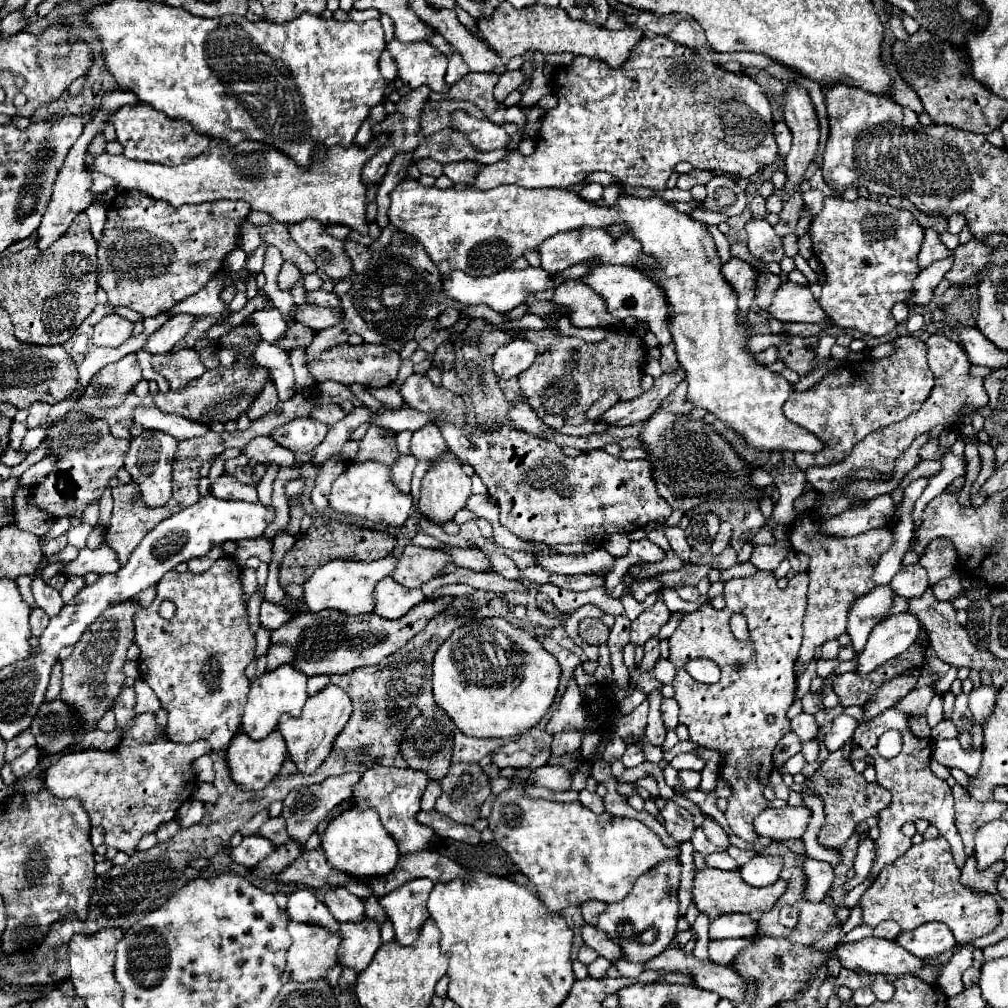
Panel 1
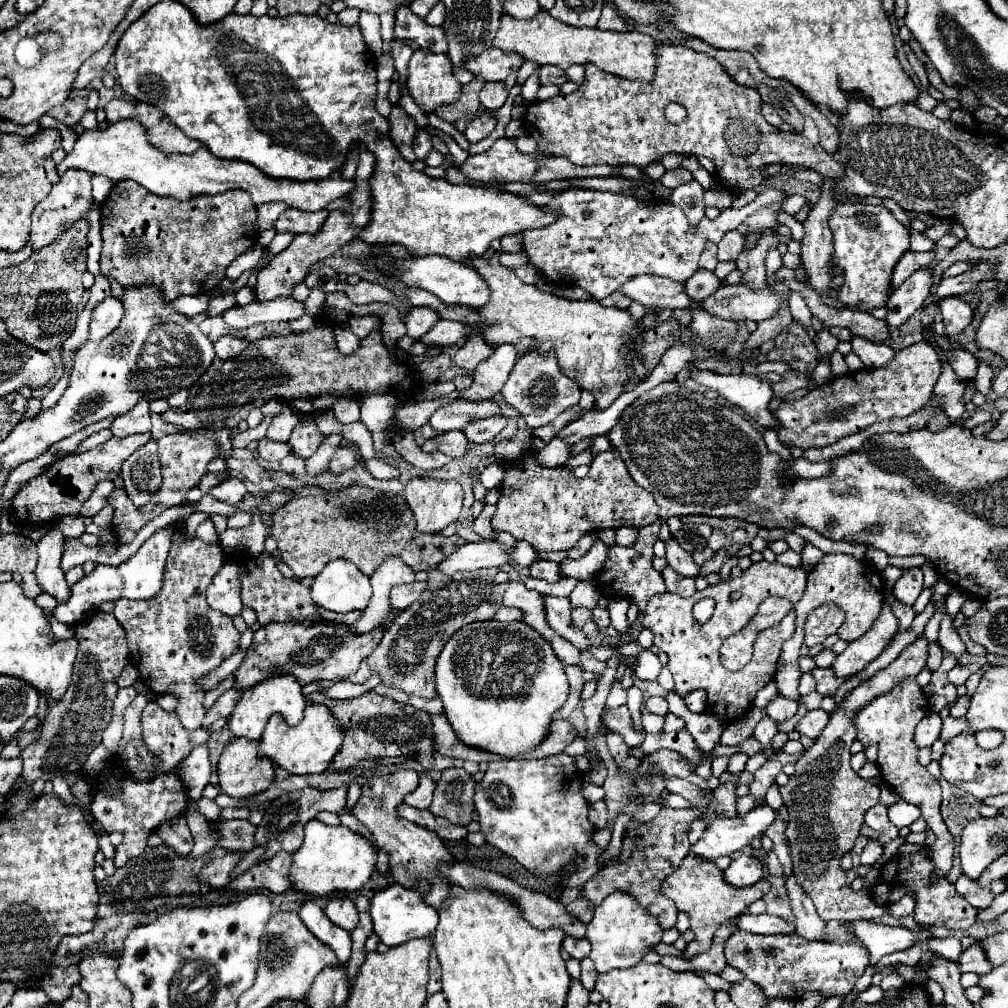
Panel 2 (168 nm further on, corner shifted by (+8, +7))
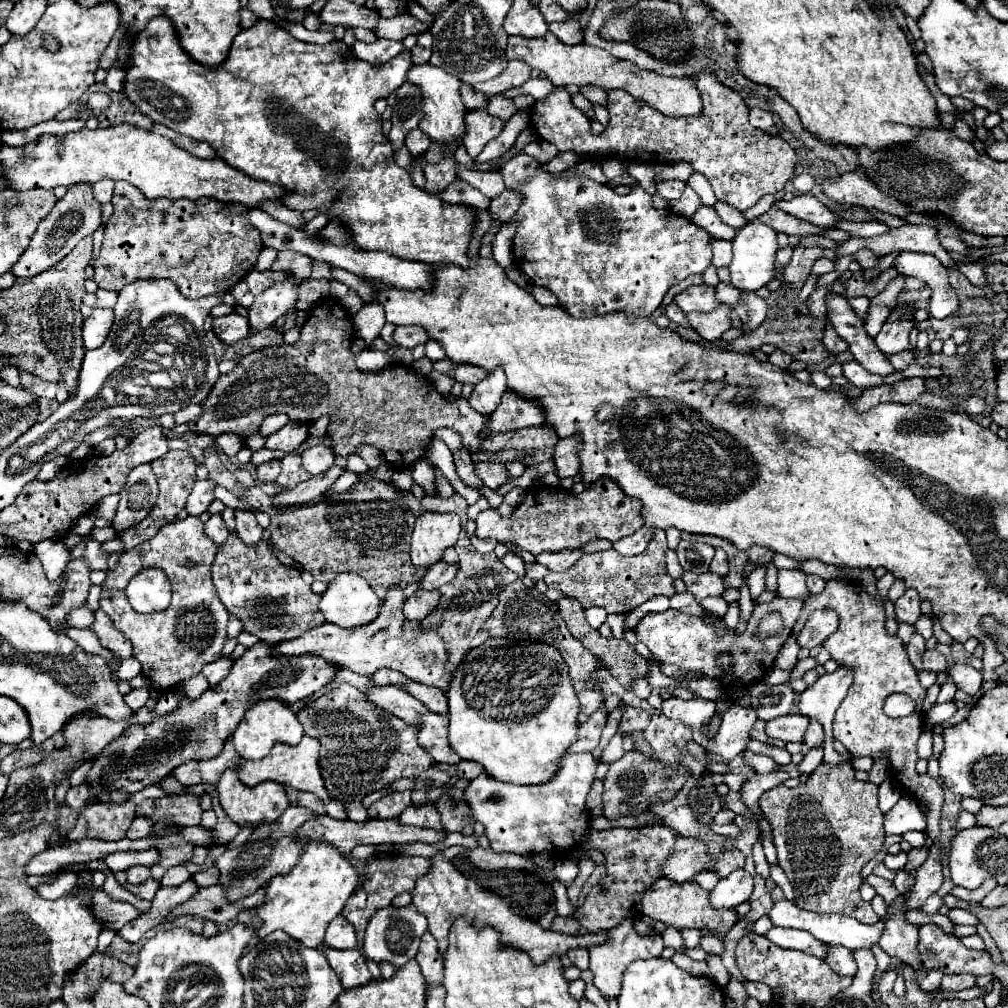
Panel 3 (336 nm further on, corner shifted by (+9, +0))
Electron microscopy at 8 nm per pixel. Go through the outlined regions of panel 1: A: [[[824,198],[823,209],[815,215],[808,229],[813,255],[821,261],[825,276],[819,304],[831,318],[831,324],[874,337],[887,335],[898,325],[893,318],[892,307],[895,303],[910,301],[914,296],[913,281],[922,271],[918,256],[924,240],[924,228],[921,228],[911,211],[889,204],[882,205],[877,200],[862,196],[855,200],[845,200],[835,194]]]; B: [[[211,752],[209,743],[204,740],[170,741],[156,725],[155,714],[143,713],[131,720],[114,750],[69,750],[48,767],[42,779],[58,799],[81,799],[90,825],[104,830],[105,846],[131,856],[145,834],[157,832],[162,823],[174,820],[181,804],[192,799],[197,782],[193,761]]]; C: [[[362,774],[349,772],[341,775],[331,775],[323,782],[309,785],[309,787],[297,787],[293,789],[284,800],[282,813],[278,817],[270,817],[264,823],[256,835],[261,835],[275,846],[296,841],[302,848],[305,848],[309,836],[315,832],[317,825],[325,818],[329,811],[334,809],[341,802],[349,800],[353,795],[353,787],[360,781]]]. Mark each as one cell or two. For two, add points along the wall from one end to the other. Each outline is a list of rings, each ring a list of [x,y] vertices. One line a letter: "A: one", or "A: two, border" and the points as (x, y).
A: one
B: one
C: two, border (280, 813), (285, 822), (288, 835), (292, 839)

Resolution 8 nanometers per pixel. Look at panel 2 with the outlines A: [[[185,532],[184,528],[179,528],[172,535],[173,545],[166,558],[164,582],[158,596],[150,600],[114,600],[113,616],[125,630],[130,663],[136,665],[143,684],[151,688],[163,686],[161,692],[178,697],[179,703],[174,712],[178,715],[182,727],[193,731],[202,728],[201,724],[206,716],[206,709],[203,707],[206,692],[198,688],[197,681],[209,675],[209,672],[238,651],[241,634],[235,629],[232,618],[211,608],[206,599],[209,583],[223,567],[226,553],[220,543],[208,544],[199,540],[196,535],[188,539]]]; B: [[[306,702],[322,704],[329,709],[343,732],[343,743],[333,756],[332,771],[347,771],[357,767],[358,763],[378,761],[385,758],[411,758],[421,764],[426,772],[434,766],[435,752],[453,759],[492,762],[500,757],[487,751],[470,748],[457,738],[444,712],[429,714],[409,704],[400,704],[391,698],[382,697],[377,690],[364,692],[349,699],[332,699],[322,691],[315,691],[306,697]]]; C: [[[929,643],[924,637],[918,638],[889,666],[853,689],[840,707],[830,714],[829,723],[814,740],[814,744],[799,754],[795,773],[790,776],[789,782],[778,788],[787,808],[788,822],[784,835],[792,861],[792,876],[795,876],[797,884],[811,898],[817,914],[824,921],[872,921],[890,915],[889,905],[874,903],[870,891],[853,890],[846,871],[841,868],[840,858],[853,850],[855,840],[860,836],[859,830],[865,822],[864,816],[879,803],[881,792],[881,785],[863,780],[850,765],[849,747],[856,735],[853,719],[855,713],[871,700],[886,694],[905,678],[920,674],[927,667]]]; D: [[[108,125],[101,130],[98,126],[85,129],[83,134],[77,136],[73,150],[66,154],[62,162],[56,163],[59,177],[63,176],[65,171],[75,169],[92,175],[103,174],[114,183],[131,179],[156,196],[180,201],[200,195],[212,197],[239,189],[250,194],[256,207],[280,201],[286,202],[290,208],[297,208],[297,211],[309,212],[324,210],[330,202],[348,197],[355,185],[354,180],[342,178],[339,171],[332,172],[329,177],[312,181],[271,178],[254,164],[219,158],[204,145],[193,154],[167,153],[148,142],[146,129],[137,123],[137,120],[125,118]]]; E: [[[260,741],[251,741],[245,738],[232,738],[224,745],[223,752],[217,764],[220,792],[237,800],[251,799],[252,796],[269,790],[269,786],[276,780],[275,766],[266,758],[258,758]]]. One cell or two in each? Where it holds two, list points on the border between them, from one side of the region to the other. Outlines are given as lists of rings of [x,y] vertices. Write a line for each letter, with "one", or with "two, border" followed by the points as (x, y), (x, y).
A: one
B: two, border (430, 714), (431, 735), (435, 751)
C: one
D: one
E: one

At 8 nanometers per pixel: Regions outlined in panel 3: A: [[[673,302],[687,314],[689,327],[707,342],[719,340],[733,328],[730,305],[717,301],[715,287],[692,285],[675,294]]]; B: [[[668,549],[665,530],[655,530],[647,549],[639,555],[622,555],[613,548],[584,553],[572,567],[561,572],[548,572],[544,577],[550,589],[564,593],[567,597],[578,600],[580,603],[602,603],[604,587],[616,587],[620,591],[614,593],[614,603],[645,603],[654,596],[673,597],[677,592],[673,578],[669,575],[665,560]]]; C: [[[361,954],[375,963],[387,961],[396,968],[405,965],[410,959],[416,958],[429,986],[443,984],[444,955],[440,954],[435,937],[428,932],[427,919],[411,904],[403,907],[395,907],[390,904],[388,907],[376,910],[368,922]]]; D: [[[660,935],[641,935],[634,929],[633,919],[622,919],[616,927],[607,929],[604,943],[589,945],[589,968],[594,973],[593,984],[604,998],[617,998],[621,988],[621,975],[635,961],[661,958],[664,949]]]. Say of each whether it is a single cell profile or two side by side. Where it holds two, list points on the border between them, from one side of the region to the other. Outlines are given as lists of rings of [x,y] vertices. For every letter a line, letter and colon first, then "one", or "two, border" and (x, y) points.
A: two, border (720, 304), (709, 311), (691, 311), (686, 313)
B: one
C: two, border (427, 930), (419, 940), (415, 957)
D: one

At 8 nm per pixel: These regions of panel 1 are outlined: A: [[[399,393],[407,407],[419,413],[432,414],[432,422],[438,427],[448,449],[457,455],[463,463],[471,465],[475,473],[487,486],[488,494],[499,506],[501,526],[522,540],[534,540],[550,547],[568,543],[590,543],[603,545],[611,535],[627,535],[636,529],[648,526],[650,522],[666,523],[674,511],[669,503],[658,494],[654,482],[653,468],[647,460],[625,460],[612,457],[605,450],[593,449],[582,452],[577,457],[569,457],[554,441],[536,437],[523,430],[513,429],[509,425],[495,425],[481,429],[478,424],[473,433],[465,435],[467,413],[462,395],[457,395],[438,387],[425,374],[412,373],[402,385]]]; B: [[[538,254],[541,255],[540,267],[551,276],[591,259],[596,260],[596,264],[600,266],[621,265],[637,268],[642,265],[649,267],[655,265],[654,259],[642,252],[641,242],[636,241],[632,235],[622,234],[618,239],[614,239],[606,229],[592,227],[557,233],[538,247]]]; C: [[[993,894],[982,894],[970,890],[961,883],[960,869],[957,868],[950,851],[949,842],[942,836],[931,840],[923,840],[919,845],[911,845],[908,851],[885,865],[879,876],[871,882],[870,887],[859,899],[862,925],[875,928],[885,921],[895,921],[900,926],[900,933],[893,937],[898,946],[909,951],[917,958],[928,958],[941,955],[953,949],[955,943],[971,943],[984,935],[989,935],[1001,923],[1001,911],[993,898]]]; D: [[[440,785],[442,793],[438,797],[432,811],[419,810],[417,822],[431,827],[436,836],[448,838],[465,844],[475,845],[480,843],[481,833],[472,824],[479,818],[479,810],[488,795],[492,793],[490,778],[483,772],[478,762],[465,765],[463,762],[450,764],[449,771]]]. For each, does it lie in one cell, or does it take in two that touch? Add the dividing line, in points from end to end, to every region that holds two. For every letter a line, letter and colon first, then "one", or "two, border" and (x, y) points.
A: one
B: one
C: two, border (900, 932), (911, 930), (924, 922), (939, 921), (950, 930), (956, 941)
D: two, border (434, 810), (447, 814), (457, 822), (471, 824)

